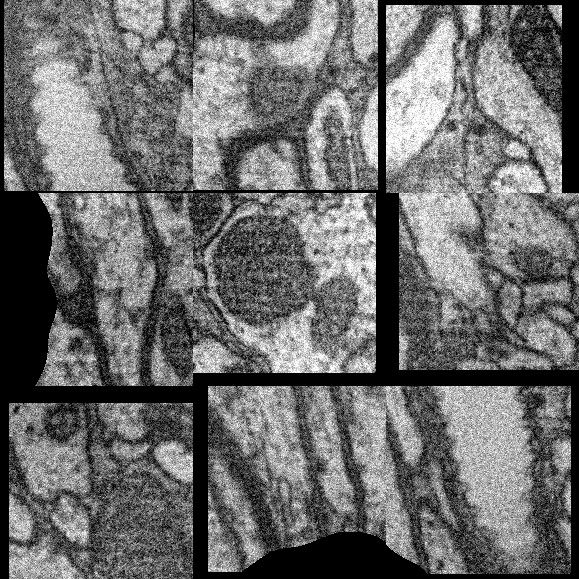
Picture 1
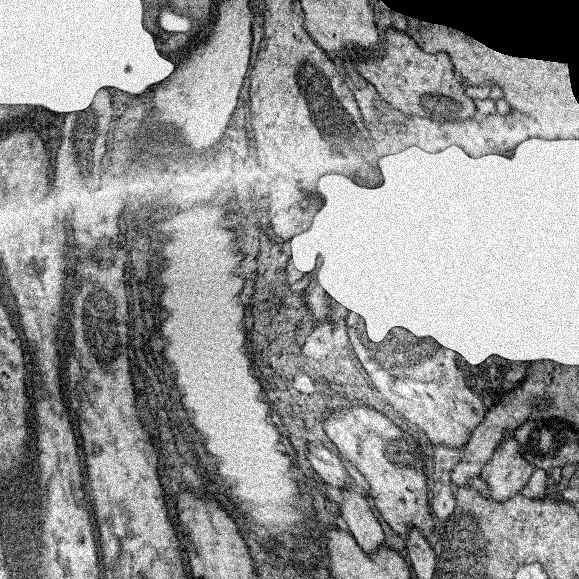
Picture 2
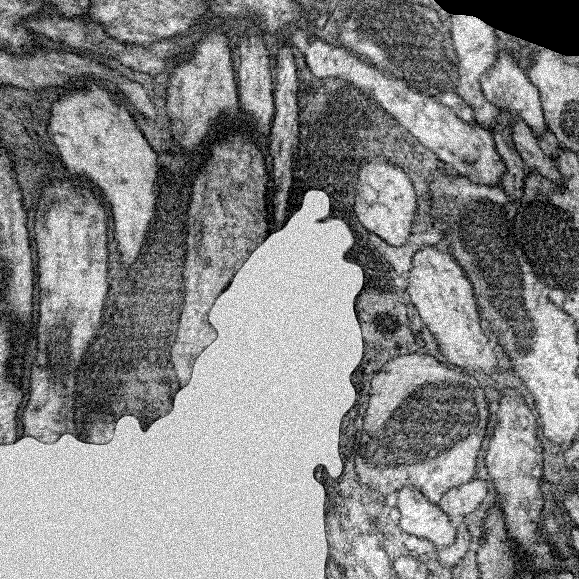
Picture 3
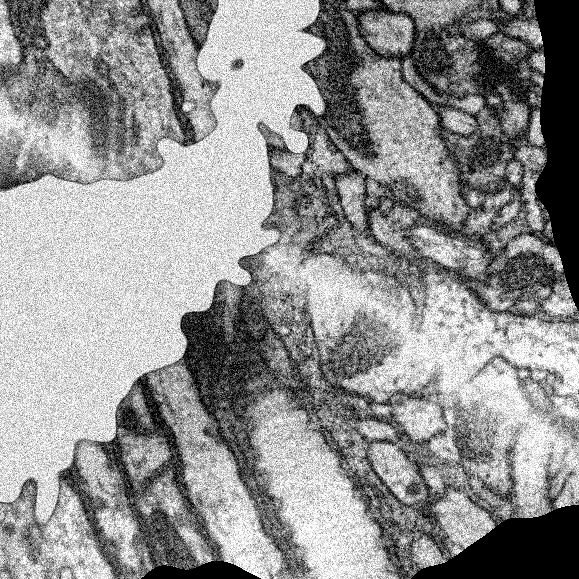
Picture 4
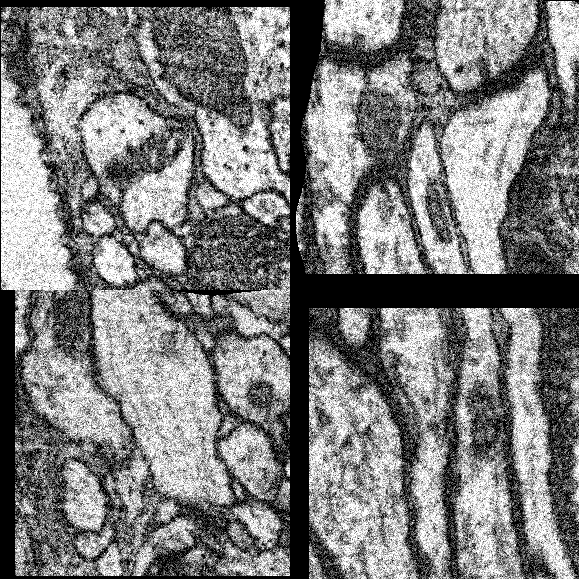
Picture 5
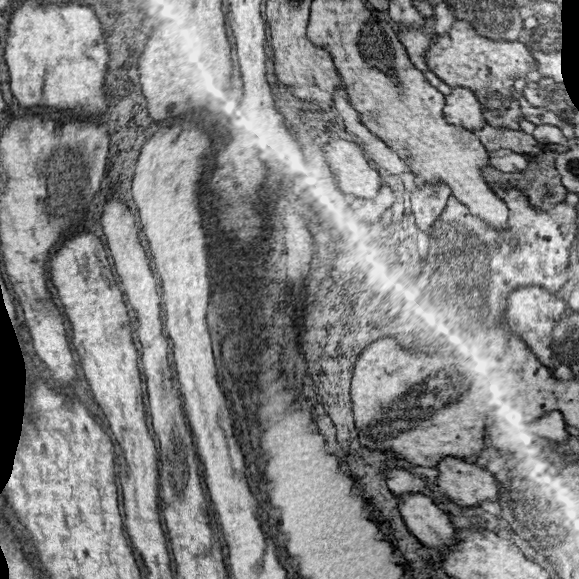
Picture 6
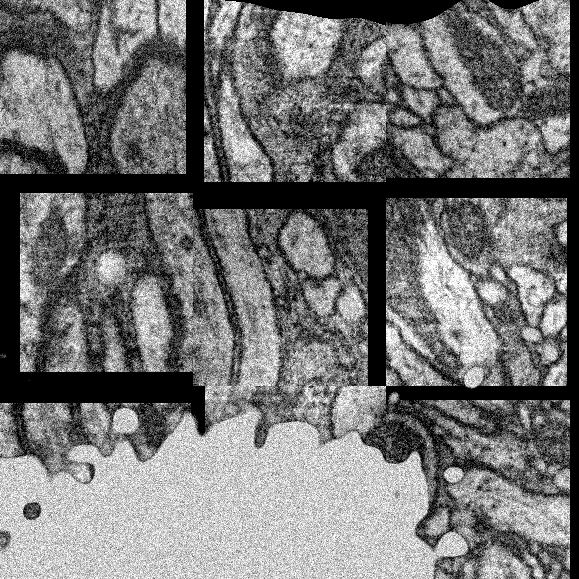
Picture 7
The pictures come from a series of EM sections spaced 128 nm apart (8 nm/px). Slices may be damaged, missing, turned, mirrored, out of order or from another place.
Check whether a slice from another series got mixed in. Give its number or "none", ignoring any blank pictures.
none

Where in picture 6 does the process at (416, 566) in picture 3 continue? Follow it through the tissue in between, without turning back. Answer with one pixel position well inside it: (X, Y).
(403, 483)

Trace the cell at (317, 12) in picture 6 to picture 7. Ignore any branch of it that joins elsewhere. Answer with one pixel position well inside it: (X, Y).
(430, 300)

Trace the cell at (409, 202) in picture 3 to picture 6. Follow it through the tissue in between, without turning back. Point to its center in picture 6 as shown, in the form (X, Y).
(357, 176)

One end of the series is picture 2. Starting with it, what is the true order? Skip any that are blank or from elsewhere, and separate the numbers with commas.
2, 1, 5, 6, 4, 7, 3

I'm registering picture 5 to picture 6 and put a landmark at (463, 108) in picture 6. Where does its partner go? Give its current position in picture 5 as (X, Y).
(245, 450)

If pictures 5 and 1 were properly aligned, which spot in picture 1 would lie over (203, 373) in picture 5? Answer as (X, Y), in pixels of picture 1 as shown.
(482, 244)

